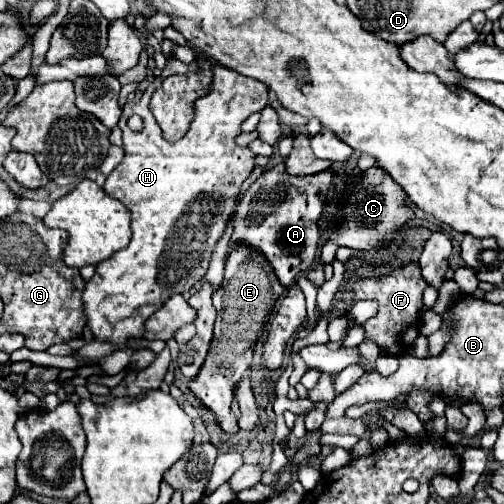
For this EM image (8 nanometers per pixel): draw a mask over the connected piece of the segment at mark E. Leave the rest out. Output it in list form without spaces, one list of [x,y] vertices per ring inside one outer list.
[[[235,246],[231,256],[225,262],[225,274],[233,274],[215,294],[213,306],[217,308],[217,320],[213,330],[213,342],[209,346],[209,354],[187,388],[197,396],[197,400],[215,414],[217,424],[225,434],[237,434],[237,416],[231,412],[231,402],[235,398],[233,390],[243,374],[253,366],[253,348],[259,340],[265,324],[271,318],[271,308],[275,300],[283,294],[283,286],[273,274],[269,262],[249,246]]]

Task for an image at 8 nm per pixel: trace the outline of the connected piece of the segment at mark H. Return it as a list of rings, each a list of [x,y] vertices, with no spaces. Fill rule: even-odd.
[[[171,58],[161,76],[157,76],[149,88],[143,92],[139,102],[127,102],[123,108],[123,116],[119,120],[119,128],[123,130],[123,160],[115,166],[115,170],[105,180],[105,192],[115,200],[123,202],[131,210],[131,242],[127,248],[119,250],[105,262],[97,264],[93,278],[87,282],[83,292],[87,324],[91,332],[101,342],[111,344],[127,344],[129,338],[141,338],[145,320],[155,314],[173,294],[185,292],[185,284],[193,284],[207,274],[211,254],[215,252],[215,244],[221,240],[227,220],[235,210],[235,198],[241,192],[241,184],[255,168],[255,154],[249,148],[241,148],[235,144],[237,134],[241,134],[241,122],[249,118],[253,112],[259,112],[267,106],[269,88],[259,80],[247,78],[223,66],[215,66],[215,78],[211,84],[211,92],[197,100],[197,114],[191,124],[191,130],[177,142],[167,142],[163,138],[159,124],[155,122],[149,100],[153,90],[171,74],[187,72],[189,66],[177,58]],[[139,114],[143,118],[143,130],[133,132],[127,126],[127,120]]]

